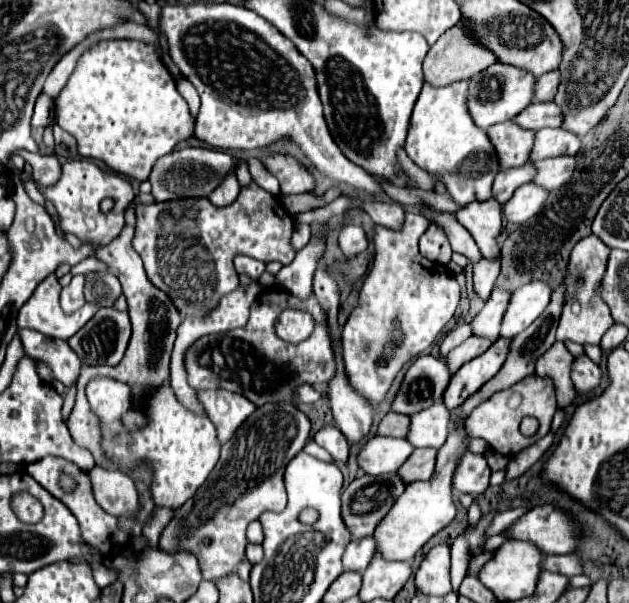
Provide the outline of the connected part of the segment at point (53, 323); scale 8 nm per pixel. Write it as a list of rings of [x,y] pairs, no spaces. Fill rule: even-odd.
[[[52,272],[48,278],[44,278],[44,282],[40,282],[40,286],[36,286],[30,300],[20,308],[16,320],[18,328],[30,328],[50,338],[68,340],[98,312],[98,306],[84,304],[78,312],[68,316],[62,312],[58,296],[60,284]]]

